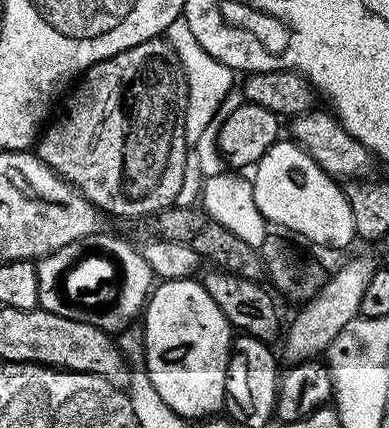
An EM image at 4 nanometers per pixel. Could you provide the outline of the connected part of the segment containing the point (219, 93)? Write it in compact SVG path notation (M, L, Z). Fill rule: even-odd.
M177 19L171 23L166 30L165 39L170 44L171 49L177 54L177 58L183 67L183 73L187 79L187 105L185 106L185 134L188 145L194 146L198 138L204 133L209 122L218 114L222 103L225 102L226 95L236 87L236 73L227 68L217 58L213 58L197 42L197 37L193 35L193 30L189 30L189 22Z

